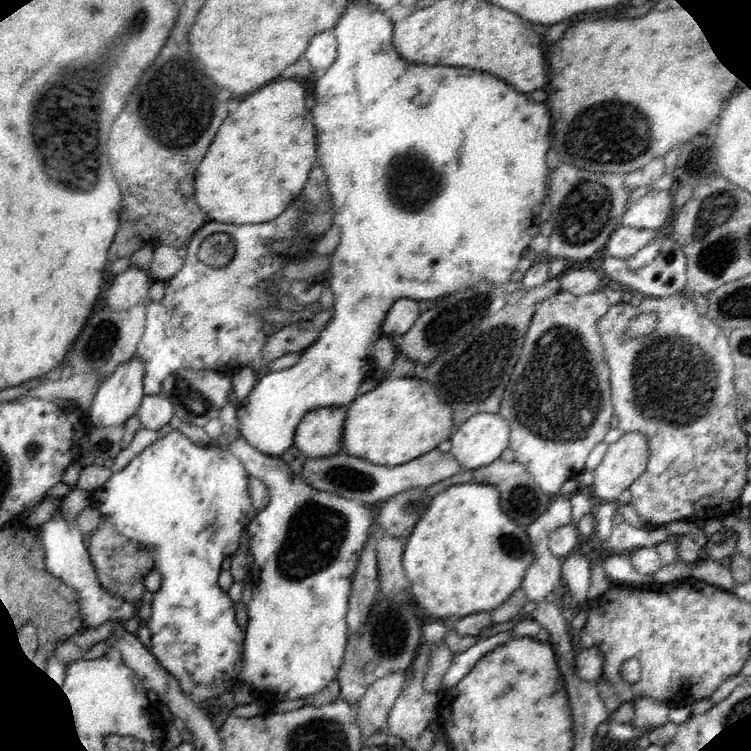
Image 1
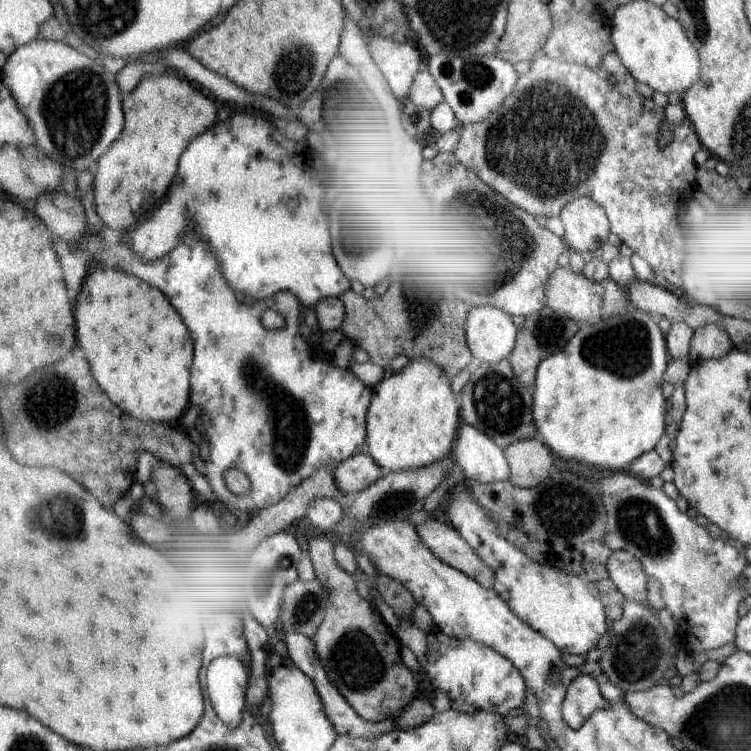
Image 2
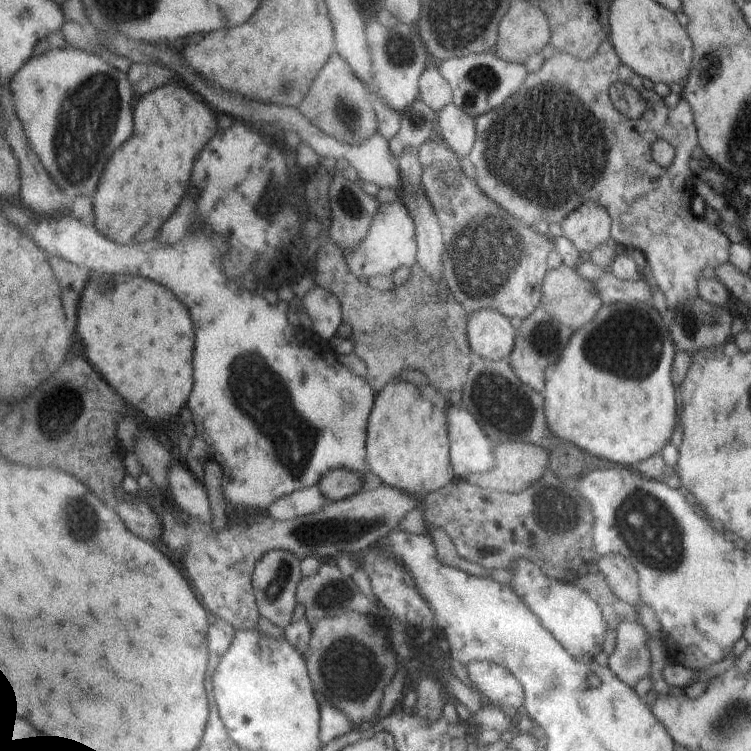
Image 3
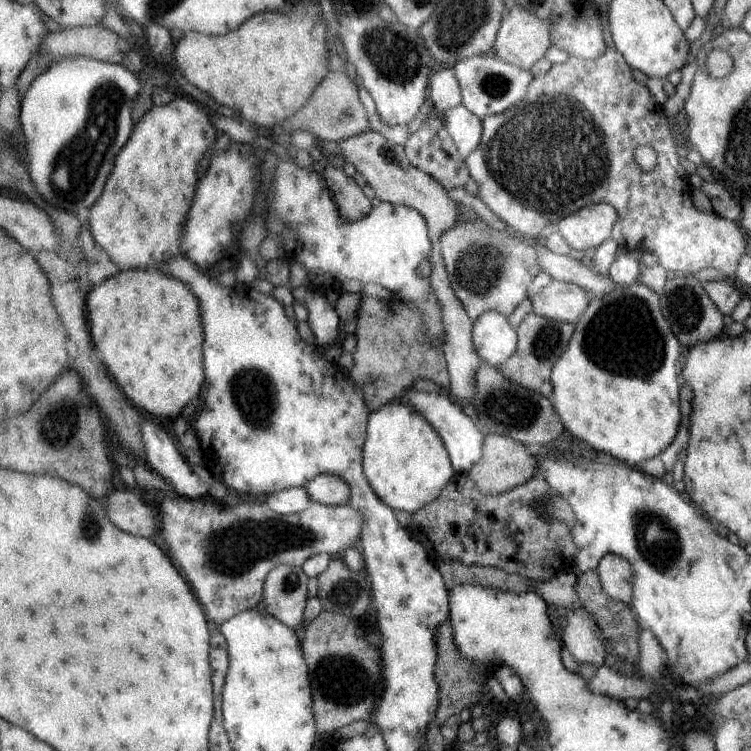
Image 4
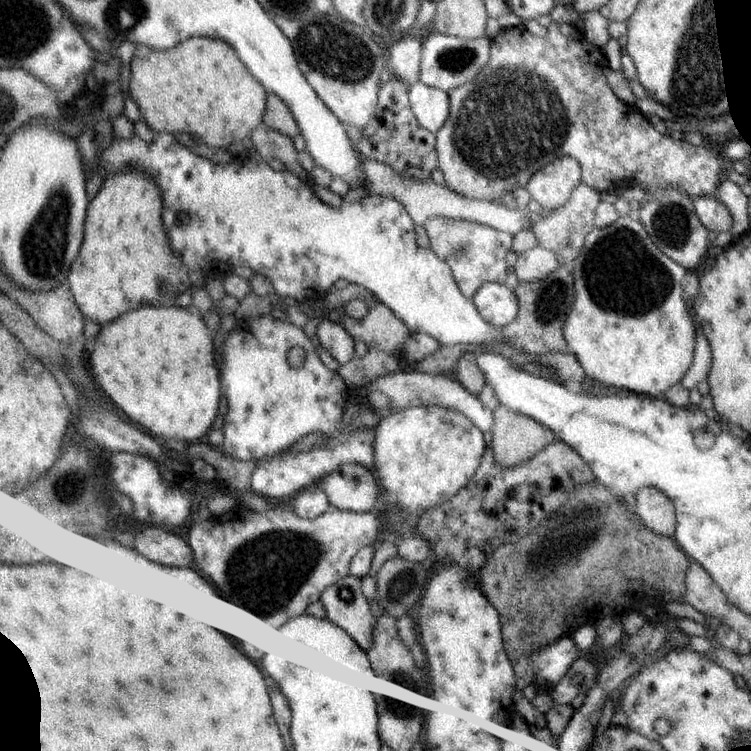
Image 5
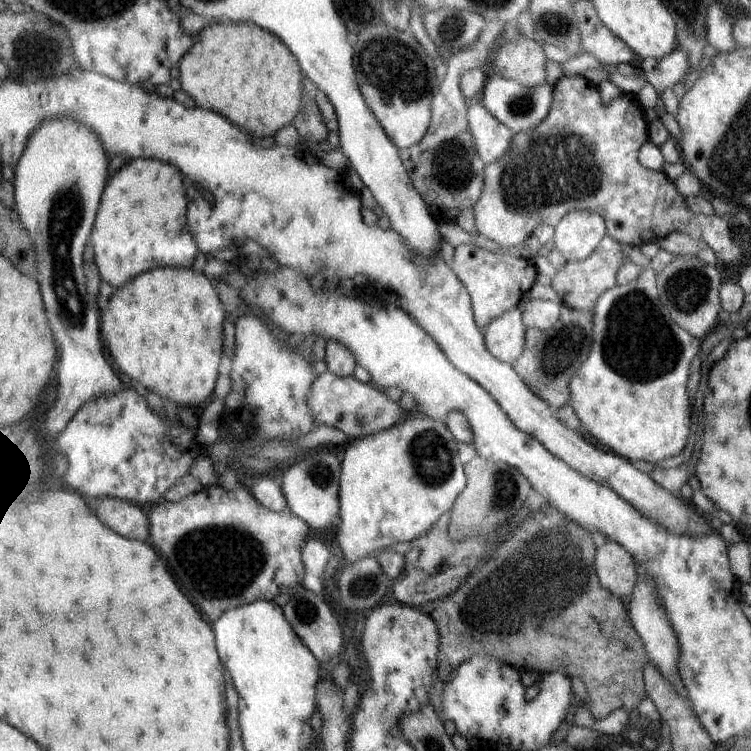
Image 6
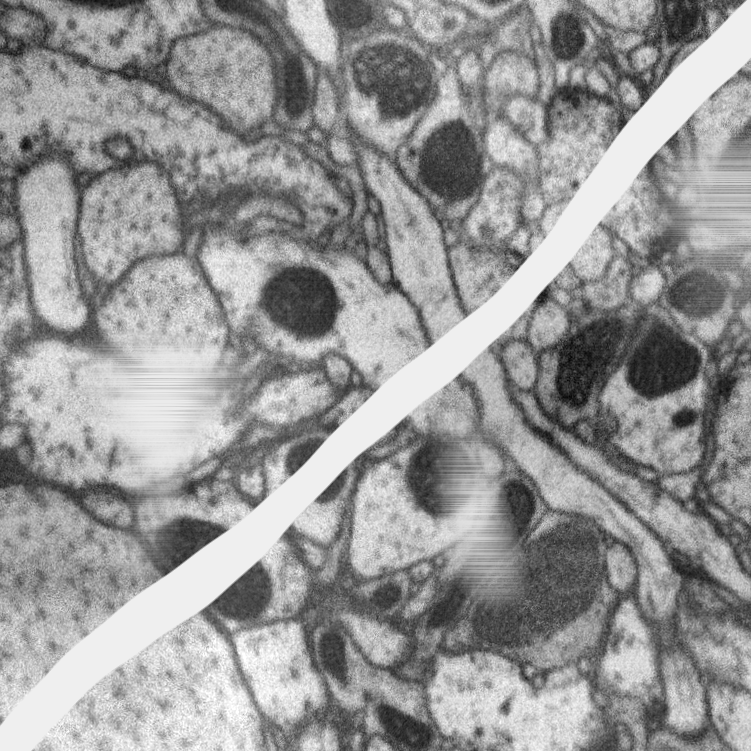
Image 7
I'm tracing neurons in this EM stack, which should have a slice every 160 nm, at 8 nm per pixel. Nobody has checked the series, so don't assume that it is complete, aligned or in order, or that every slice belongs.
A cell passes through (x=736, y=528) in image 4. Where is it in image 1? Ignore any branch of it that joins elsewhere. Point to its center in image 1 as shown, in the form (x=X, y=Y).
(x=508, y=726)

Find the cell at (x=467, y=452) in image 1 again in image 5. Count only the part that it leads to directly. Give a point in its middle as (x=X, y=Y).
(x=498, y=305)

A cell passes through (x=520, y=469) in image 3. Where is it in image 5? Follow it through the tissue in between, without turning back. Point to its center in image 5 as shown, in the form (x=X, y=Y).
(x=517, y=439)

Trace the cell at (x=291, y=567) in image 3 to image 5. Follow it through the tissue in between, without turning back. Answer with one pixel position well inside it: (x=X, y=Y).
(x=344, y=603)

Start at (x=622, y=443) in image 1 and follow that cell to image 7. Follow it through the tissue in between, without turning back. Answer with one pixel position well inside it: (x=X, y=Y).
(x=590, y=250)

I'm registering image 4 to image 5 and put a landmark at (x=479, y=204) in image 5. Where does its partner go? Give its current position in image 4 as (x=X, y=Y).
(x=504, y=236)

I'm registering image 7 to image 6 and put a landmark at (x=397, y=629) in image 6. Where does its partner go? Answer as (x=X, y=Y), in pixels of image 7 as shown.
(x=406, y=638)

